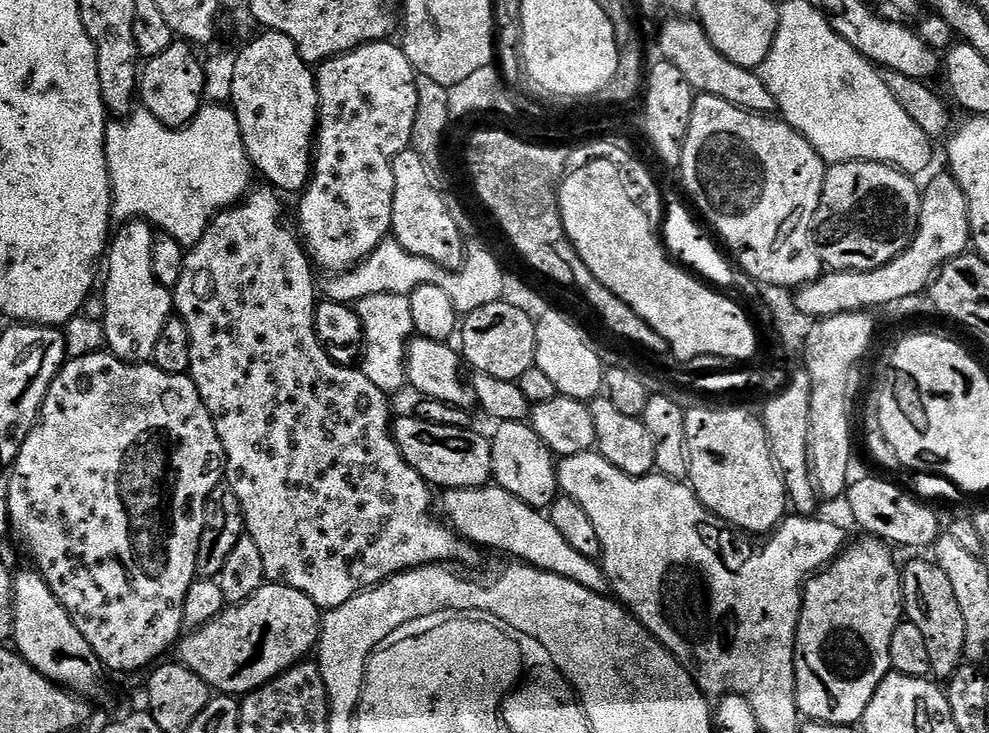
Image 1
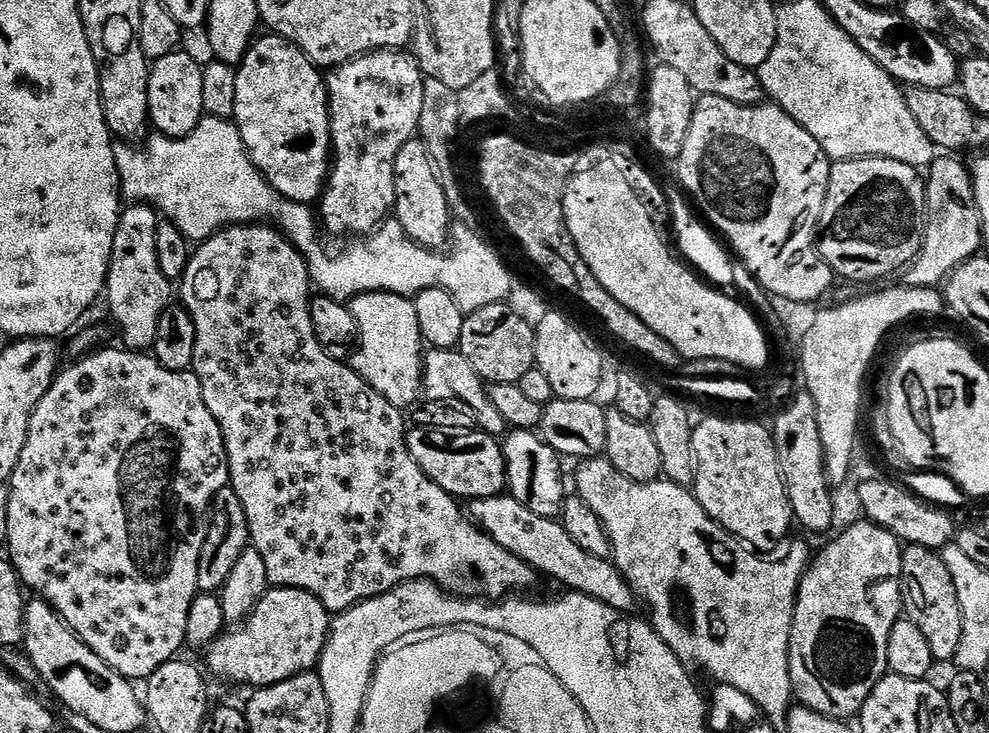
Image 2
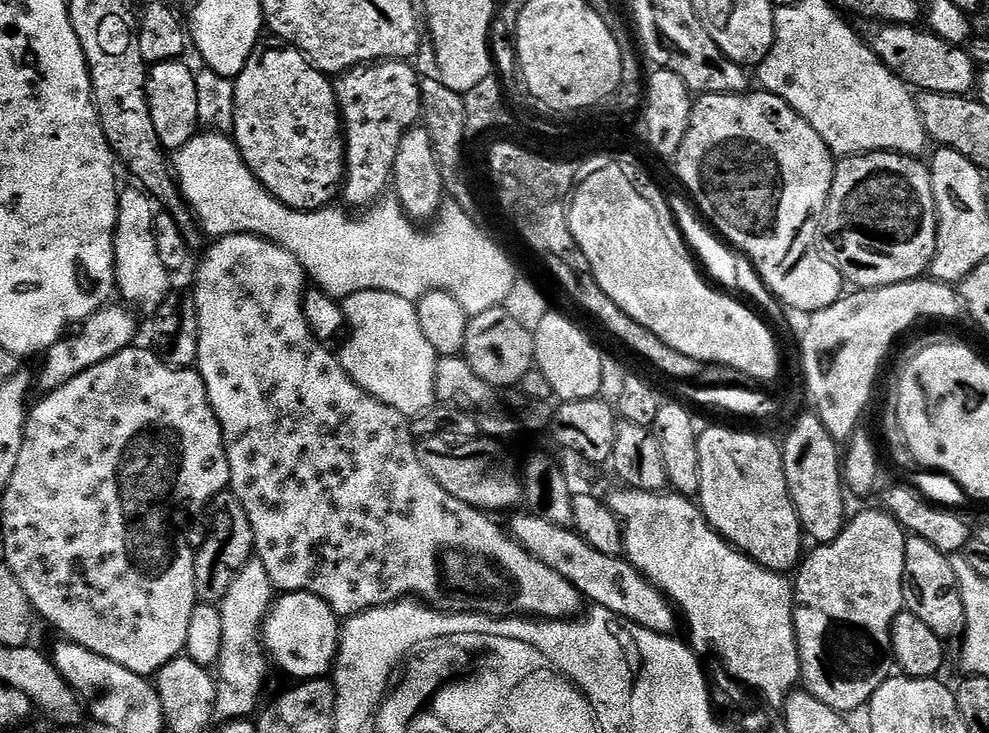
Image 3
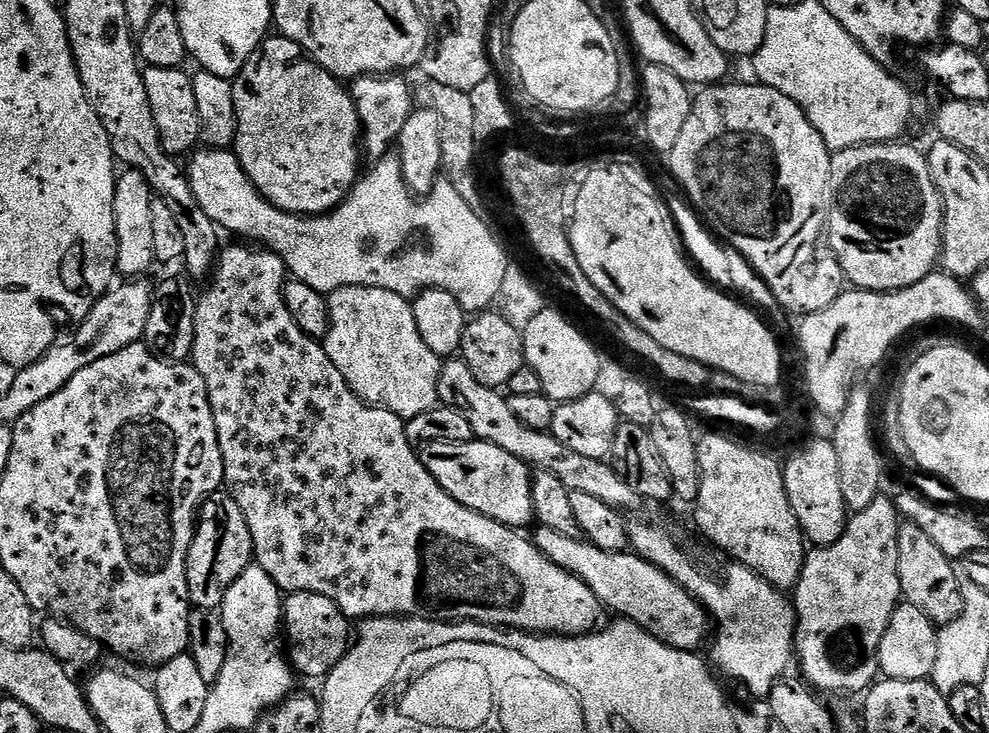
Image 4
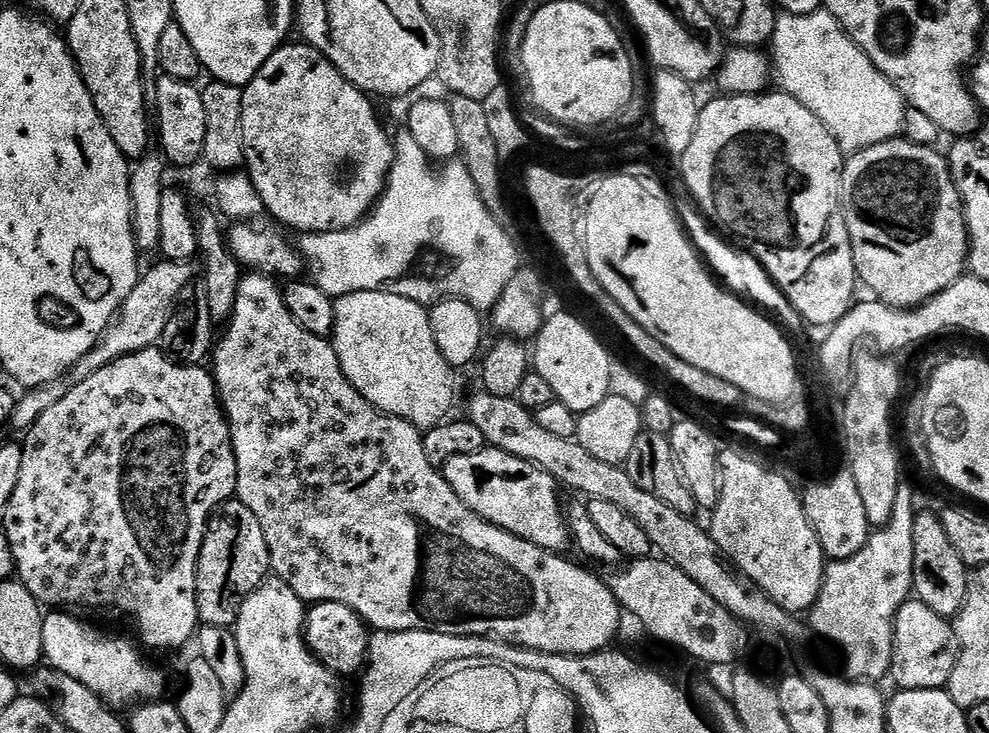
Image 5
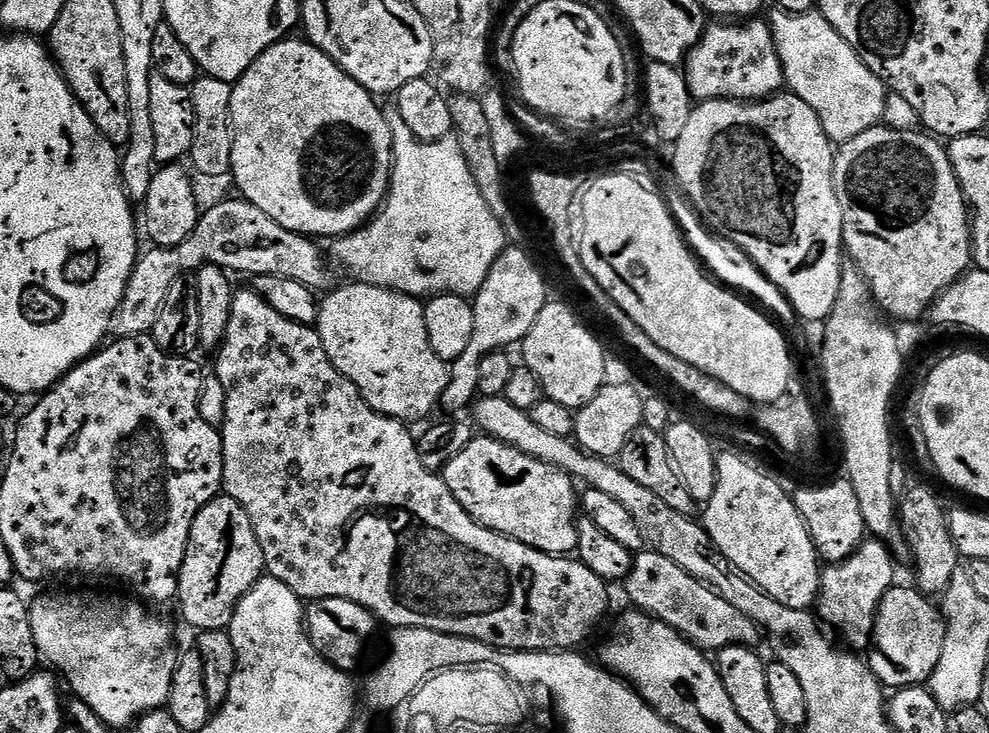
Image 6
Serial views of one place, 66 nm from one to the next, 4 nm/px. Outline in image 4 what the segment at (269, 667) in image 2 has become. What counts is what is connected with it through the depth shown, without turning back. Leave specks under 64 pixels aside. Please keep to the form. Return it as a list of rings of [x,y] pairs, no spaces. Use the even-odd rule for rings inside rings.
[[[294,592],[284,600],[283,631],[286,634],[288,632],[287,651],[290,653],[290,662],[308,676],[324,678],[338,667],[350,647],[348,627],[348,617],[342,614],[333,600],[322,594]]]

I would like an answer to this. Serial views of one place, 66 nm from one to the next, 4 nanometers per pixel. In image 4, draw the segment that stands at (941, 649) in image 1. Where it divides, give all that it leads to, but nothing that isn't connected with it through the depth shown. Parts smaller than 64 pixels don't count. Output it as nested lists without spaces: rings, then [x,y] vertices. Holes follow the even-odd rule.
[[[917,528],[900,531],[899,580],[903,597],[907,603],[918,606],[932,622],[945,626],[954,621],[963,608],[963,598],[959,590],[959,573],[954,570],[953,561],[932,542],[924,531]]]

